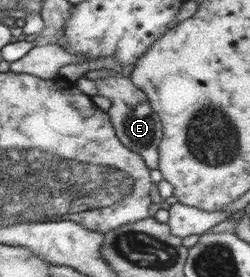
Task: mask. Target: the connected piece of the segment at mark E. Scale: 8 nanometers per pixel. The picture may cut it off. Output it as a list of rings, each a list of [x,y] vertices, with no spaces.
[[[123,72],[123,74],[125,74],[123,77],[122,75],[106,75],[104,79],[96,79],[98,96],[106,97],[111,101],[107,113],[118,139],[128,149],[139,153],[150,170],[156,169],[159,158],[157,147],[163,138],[160,117],[153,111],[148,97],[132,84],[127,72]]]

